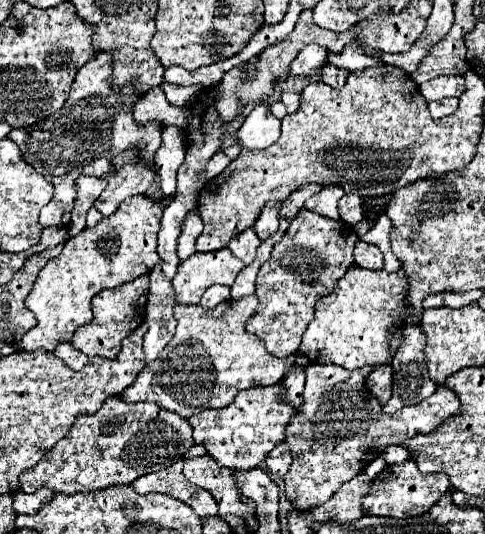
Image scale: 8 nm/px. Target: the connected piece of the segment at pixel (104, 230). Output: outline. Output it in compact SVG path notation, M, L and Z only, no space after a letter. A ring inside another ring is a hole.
M132 196L132 198L124 200L124 204L120 204L120 208L110 218L102 218L94 228L84 228L78 236L68 238L62 254L56 256L54 260L50 260L40 270L32 292L26 298L26 308L34 312L34 316L38 318L38 324L24 334L24 338L18 342L18 348L20 350L44 348L44 350L52 352L58 342L70 340L70 336L74 334L74 330L78 326L84 326L92 320L92 304L90 302L98 292L102 292L106 288L122 286L126 282L136 280L142 274L148 274L160 262L160 256L156 252L156 246L158 246L156 236L160 230L164 206L166 206L166 202L162 202L162 200L154 202L148 196Z

